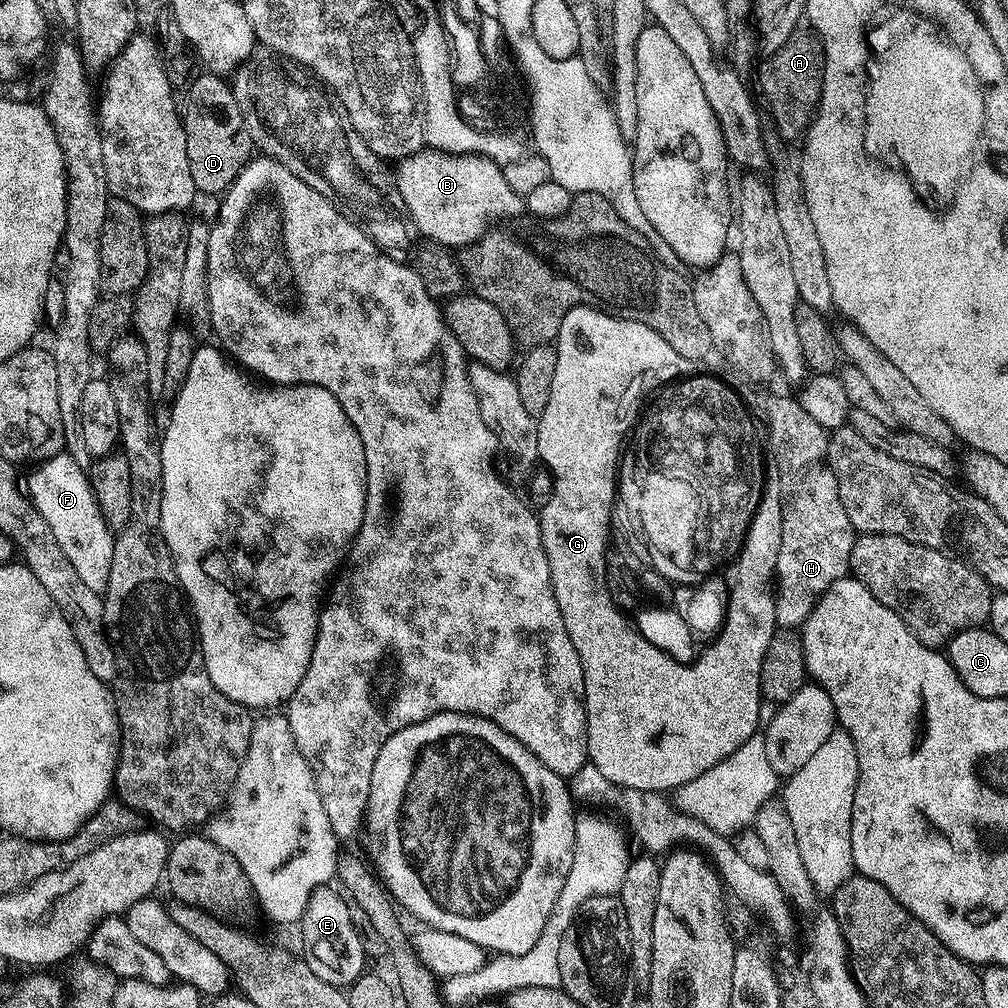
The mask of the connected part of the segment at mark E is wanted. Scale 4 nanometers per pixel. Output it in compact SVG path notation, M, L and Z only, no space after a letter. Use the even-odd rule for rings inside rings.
M327 884L314 890L307 900L307 908L303 912L298 929L300 928L304 946L302 954L310 970L324 982L346 988L357 981L365 971L364 964L368 962L368 957L364 953L353 919L350 918L347 899L335 887L333 888Z

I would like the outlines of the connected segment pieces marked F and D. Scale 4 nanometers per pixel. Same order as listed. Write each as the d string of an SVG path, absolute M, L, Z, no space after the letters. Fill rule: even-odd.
M67 454L52 456L37 468L40 469L26 480L27 495L38 514L42 514L46 526L50 526L50 534L54 534L58 546L62 546L62 554L70 558L70 566L78 570L78 578L82 578L90 590L103 594L110 578L110 562L116 541L113 529L98 510L87 471Z
M203 74L187 85L184 100L182 96L182 119L186 134L186 158L190 158L190 178L194 178L197 193L217 192L223 194L238 178L238 174L253 159L254 145L246 130L242 110L232 93L231 83L220 74Z

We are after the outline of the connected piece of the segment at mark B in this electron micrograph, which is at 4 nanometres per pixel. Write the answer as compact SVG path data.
M415 152L395 165L394 183L402 196L411 227L419 235L421 232L425 241L443 245L448 250L463 249L486 232L493 222L519 217L516 215L526 208L525 197L507 184L503 167L477 154Z

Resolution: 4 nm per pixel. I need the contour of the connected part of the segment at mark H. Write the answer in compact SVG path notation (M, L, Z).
M772 396L764 404L764 412L768 415L768 440L766 436L766 444L772 447L772 456L770 452L770 460L776 463L775 471L780 478L780 497L782 498L782 520L800 520L800 524L792 524L792 536L788 536L788 540L784 542L784 552L778 550L778 562L776 563L776 578L774 581L774 614L776 615L776 626L780 630L796 630L806 622L806 618L814 610L814 606L822 598L822 594L826 594L826 590L830 590L830 586L834 586L834 582L845 579L849 575L850 569L848 559L850 558L850 550L854 539L853 526L846 518L846 510L842 510L842 502L838 498L838 482L834 478L834 474L828 465L828 437L829 433L822 427L818 426L818 422L814 422L814 418L810 418L810 414L806 414L806 410L802 410L799 399L788 396Z

